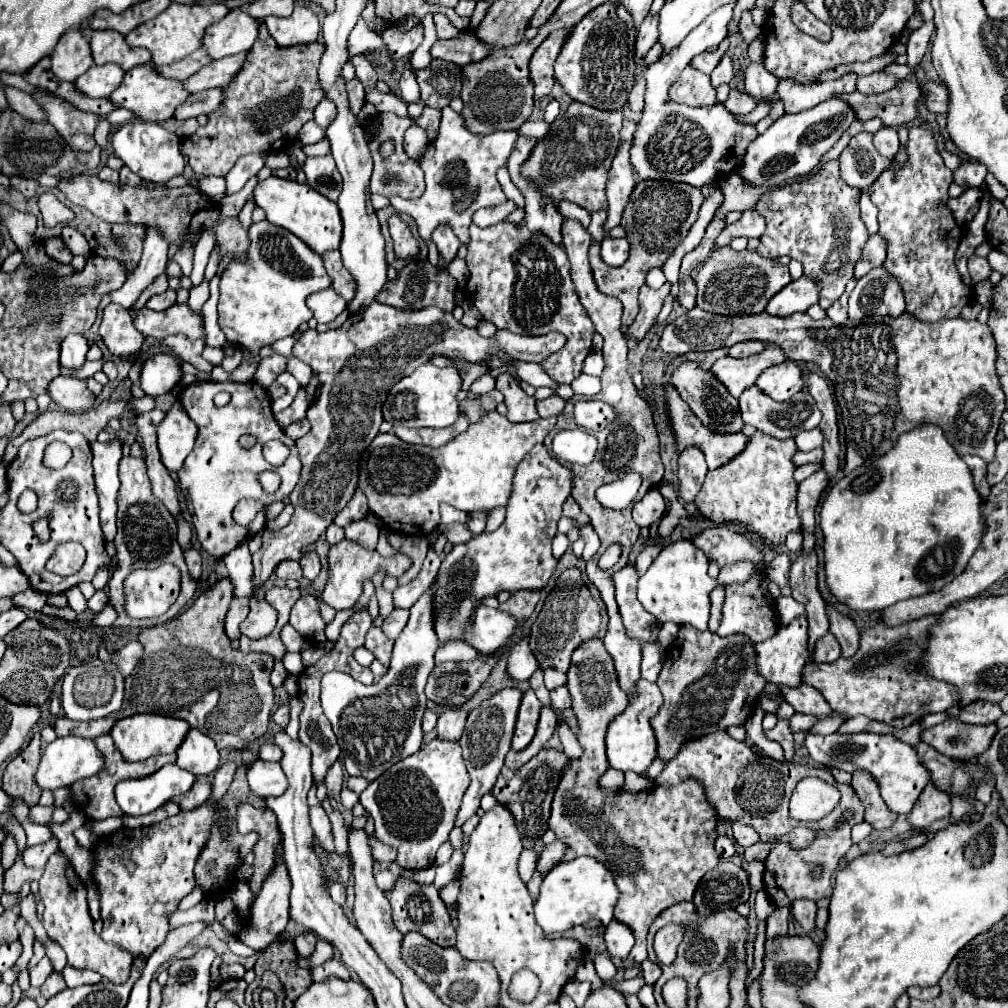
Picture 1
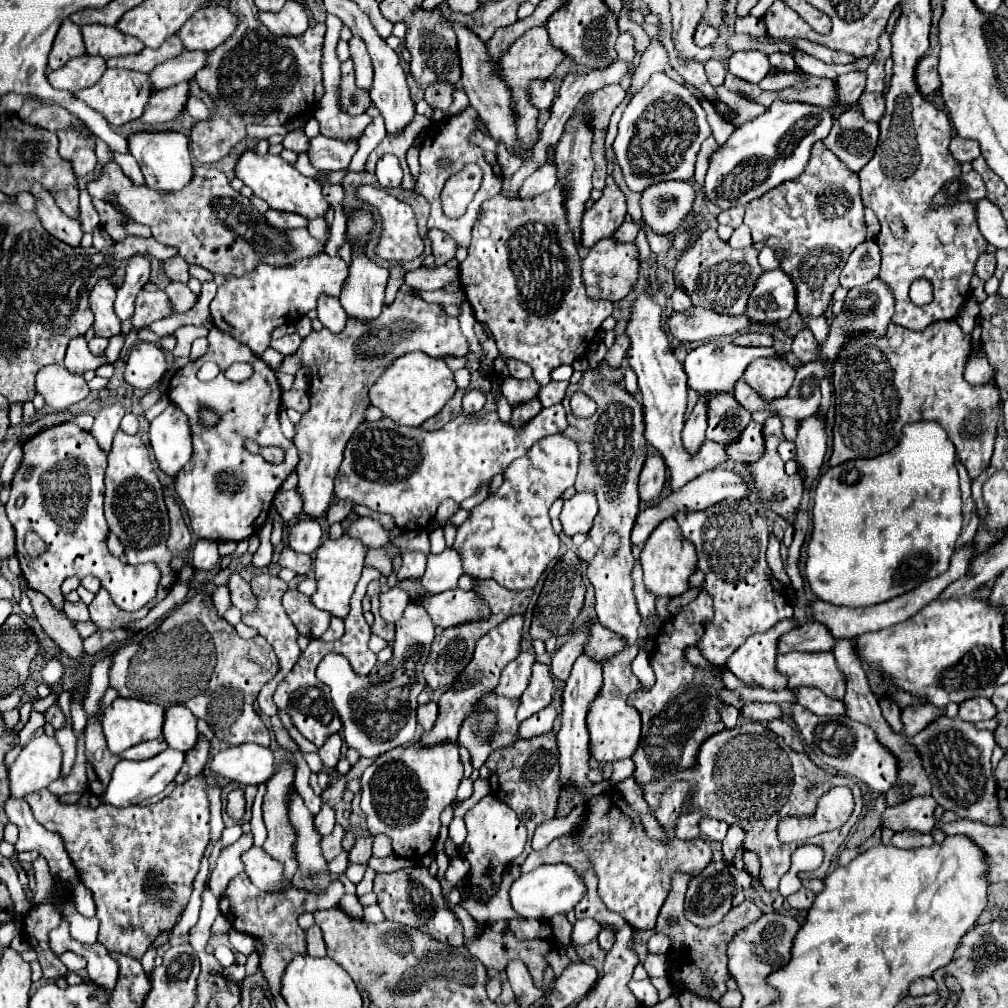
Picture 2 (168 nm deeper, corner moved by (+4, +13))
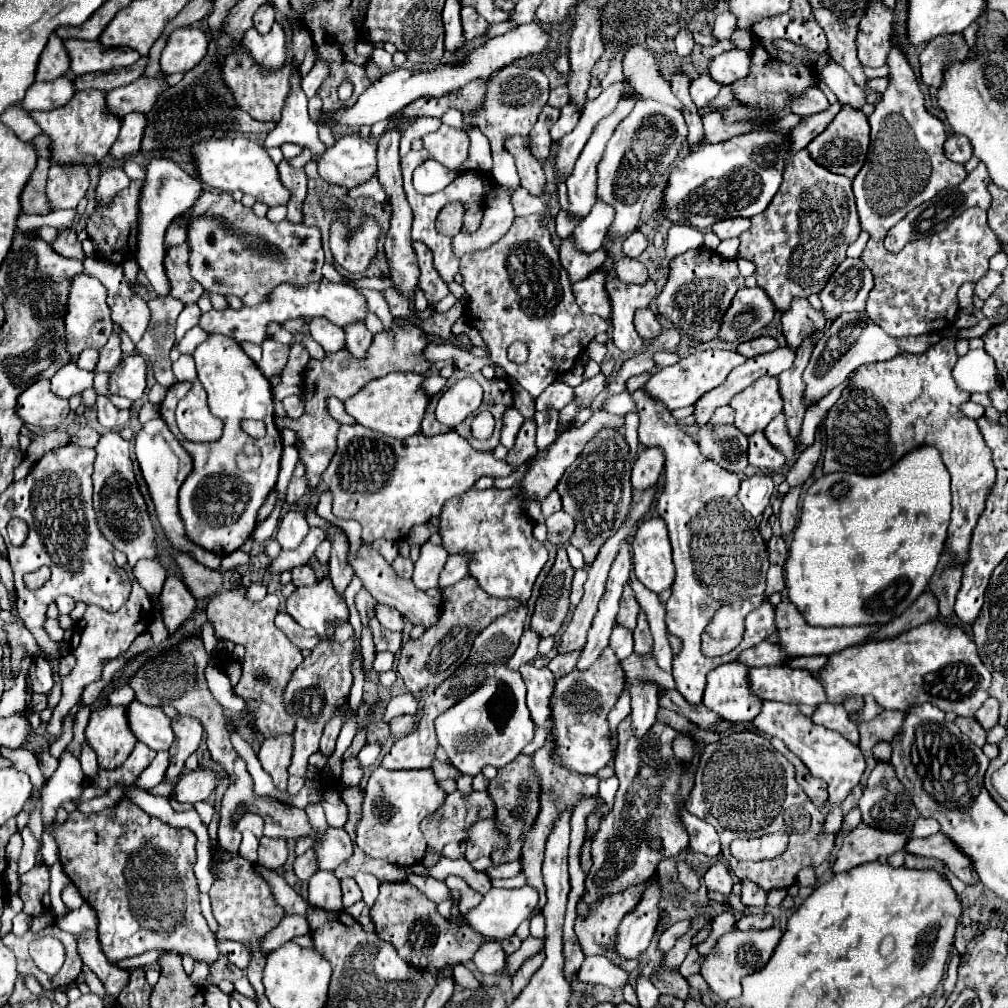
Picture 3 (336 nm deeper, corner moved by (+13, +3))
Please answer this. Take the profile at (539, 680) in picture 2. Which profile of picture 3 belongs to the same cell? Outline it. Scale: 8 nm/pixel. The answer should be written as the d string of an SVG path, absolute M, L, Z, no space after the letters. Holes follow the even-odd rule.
M533 663L523 665L521 675L527 683L527 707L531 711L531 719L539 727L547 727L547 699L555 687L555 677L551 669L537 669Z

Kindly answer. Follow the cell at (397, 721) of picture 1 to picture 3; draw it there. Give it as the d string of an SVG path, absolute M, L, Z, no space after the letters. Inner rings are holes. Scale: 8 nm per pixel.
M449 555L449 561L445 565L445 569L439 575L439 589L449 587L457 581L461 581L463 577L469 575L469 563L471 563L471 555Z

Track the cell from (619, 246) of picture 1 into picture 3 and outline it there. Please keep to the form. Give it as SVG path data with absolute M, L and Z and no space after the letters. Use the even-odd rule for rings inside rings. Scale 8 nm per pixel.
M635 231L623 241L623 255L631 257L631 259L637 259L645 251L647 243L649 243L647 237L641 231Z

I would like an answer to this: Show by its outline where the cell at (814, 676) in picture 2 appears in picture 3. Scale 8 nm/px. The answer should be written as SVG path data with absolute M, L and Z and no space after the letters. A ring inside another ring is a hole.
M787 665L751 667L749 669L751 693L759 699L793 703L793 705L821 705L823 687L805 669L793 669Z

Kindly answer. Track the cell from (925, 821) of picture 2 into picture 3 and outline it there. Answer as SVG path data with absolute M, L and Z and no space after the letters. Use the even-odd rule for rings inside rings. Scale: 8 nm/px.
M861 823L853 833L849 833L837 853L833 873L849 871L857 865L877 861L879 857L889 857L903 849L907 843L907 837L899 833L885 833L875 831L873 827L867 827Z

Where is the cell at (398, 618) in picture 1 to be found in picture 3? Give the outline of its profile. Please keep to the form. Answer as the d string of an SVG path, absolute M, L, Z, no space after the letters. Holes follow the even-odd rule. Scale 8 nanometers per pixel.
M377 605L375 607L375 617L379 619L379 623L391 631L401 631L403 629L403 615L399 611L395 611L393 607L387 605Z

